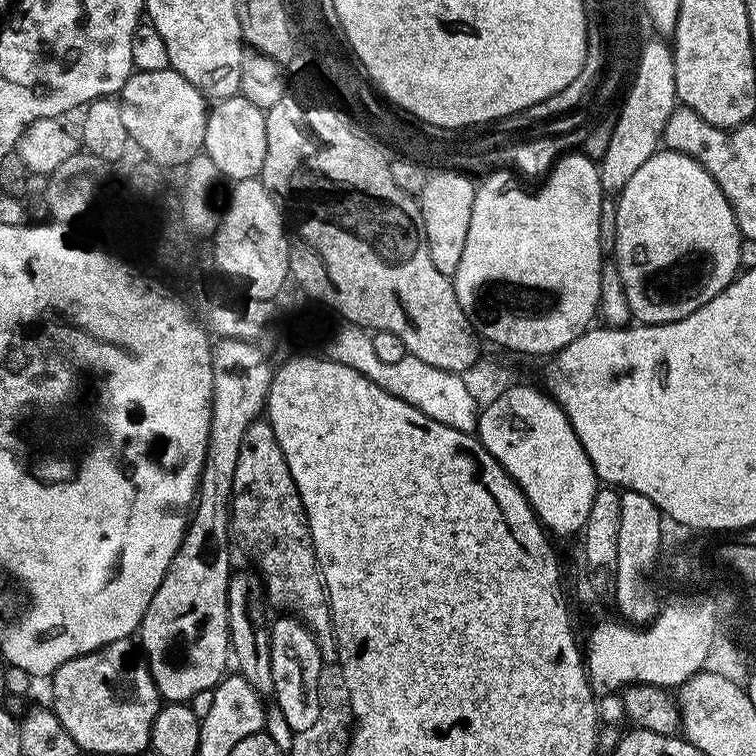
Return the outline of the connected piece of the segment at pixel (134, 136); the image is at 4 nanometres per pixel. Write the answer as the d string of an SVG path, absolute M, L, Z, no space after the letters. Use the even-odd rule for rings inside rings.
M171 67L166 70L133 71L124 83L124 89L118 93L118 103L122 110L122 119L130 130L130 138L137 149L140 148L149 156L151 163L156 166L180 164L186 166L198 154L204 152L206 138L206 122L210 111L209 101L193 86L182 78Z

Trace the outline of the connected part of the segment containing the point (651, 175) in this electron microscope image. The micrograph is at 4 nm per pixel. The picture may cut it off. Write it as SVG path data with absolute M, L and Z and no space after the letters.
M658 150L650 158L646 158L646 163L638 166L638 171L626 182L626 186L616 200L617 208L617 246L614 255L615 262L621 274L622 286L625 288L626 302L629 304L631 315L641 324L669 324L675 320L686 318L686 314L694 314L698 306L706 306L710 298L714 298L732 283L741 271L740 267L740 245L742 237L740 227L732 213L730 202L722 194L722 190L714 182L712 175L708 173L697 160L692 156L687 156L681 152L671 150Z

